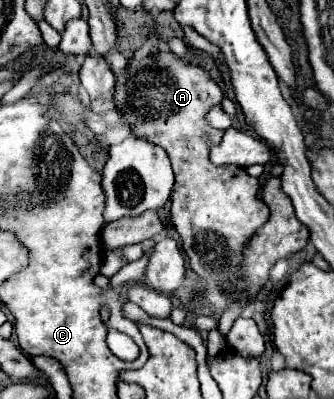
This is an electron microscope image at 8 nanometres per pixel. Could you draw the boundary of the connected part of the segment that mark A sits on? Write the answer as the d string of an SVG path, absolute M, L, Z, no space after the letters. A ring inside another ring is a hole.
M161 50L161 56L157 56L157 62L153 66L147 66L139 70L143 74L145 82L125 82L123 90L119 86L115 88L115 108L129 124L133 136L141 136L161 148L169 154L171 166L175 174L175 184L171 194L171 222L175 230L179 232L183 240L183 250L189 258L189 266L193 272L197 272L207 282L219 286L223 282L229 282L231 278L237 278L239 262L241 262L241 248L247 244L251 234L263 226L269 220L269 208L263 204L259 196L259 180L249 176L245 168L235 164L223 164L217 166L209 160L209 144L201 140L201 134L209 134L211 144L221 144L223 130L215 130L207 122L207 112L221 104L223 92L217 86L217 82L211 78L209 72L203 68L177 58L169 50Z

